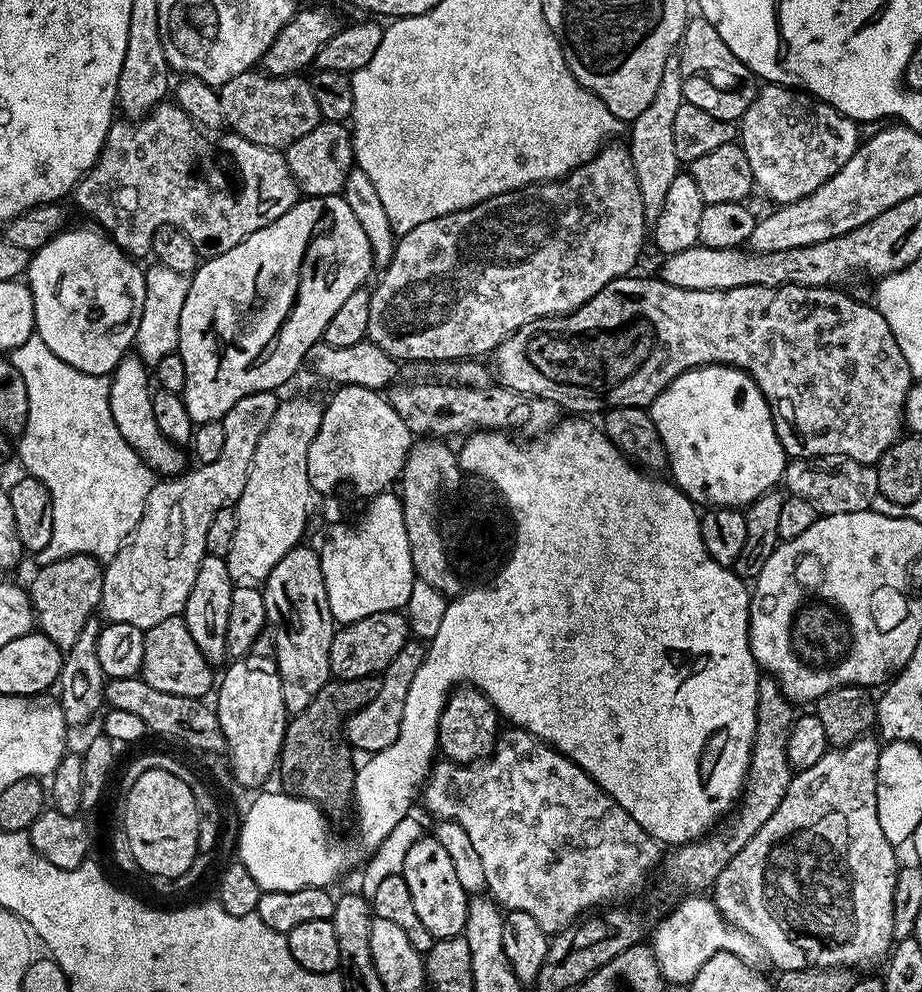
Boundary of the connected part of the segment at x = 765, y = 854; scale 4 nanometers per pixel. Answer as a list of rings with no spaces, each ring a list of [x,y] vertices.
[[[875,735],[859,736],[845,748],[832,748],[814,766],[796,772],[792,777],[790,786],[786,790],[786,798],[782,798],[782,806],[770,814],[766,826],[738,850],[738,854],[718,874],[716,883],[710,889],[711,899],[715,900],[716,908],[729,924],[742,930],[755,942],[761,953],[768,955],[770,963],[776,970],[806,970],[807,968],[847,968],[849,970],[872,970],[875,964],[883,965],[887,961],[894,947],[894,898],[896,897],[896,864],[897,849],[886,842],[886,834],[882,834],[880,821],[880,805],[878,803],[878,758],[882,744]]]

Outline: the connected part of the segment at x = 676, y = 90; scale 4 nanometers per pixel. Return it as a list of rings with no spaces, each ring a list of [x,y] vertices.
[[[679,71],[664,72],[662,82],[658,86],[658,94],[654,94],[654,102],[650,102],[650,106],[646,106],[646,110],[642,110],[642,114],[638,114],[638,118],[631,121],[630,124],[630,128],[632,128],[632,144],[630,143],[632,165],[634,174],[638,178],[638,190],[644,207],[644,218],[648,222],[655,222],[658,214],[662,214],[662,202],[666,202],[666,193],[670,190],[670,182],[674,182],[677,172],[682,168],[680,159],[674,154],[674,114],[678,114],[678,106],[682,103],[685,103],[685,98],[682,94],[682,78]]]

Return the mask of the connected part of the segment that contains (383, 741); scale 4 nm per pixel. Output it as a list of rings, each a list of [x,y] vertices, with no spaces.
[[[409,642],[398,652],[398,658],[394,658],[394,662],[390,662],[390,666],[380,676],[382,690],[378,690],[374,702],[366,702],[366,706],[362,706],[345,720],[342,732],[347,743],[355,751],[357,748],[358,751],[364,752],[363,754],[381,752],[386,750],[386,746],[395,742],[400,733],[406,690],[410,686],[410,682],[414,682],[414,674],[420,669],[420,665],[425,663],[425,660],[425,645],[420,642]]]

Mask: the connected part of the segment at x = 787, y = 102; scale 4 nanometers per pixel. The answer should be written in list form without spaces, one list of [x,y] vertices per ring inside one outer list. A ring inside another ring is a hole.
[[[765,83],[750,102],[750,110],[738,121],[738,143],[750,161],[750,170],[755,187],[760,188],[773,201],[773,205],[793,204],[818,190],[856,153],[862,136],[856,133],[857,121],[844,116],[834,106],[808,95],[803,90],[788,88],[785,84]]]

